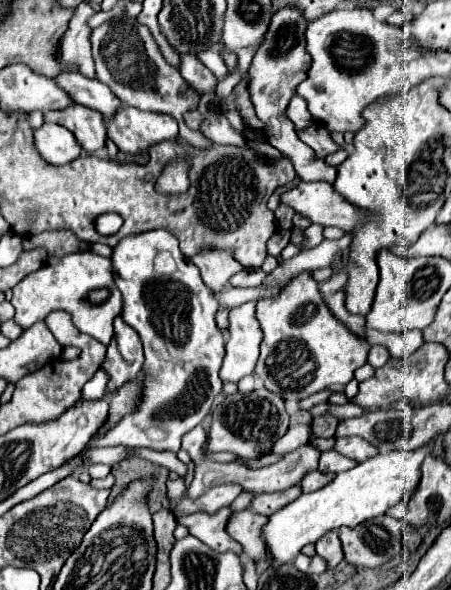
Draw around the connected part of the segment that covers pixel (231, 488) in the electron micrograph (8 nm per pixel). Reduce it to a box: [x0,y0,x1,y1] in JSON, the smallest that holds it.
[174,485,242,515]

